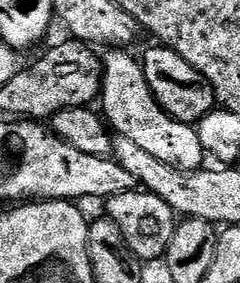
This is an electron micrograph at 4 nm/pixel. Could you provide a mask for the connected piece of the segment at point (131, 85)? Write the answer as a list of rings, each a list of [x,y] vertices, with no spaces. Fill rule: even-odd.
[[[112,50],[102,60],[102,115],[111,131],[115,135],[132,139],[141,150],[146,150],[153,158],[158,158],[158,162],[166,162],[166,166],[177,168],[180,172],[203,169],[206,153],[195,127],[178,122],[170,114],[166,114],[146,82],[143,63],[137,57],[135,60],[132,54],[128,50]]]

